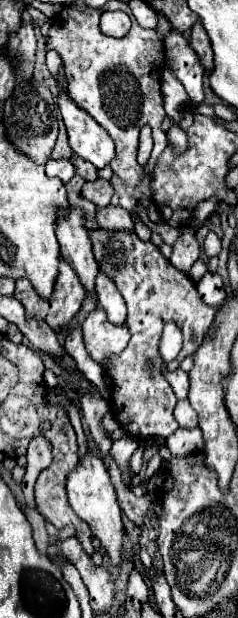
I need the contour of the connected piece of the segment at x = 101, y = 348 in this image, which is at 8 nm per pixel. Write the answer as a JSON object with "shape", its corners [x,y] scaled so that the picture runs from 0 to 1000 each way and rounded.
{"shape":[[[403,497],[353,519],[345,526],[353,536],[353,555],[370,571],[387,574],[395,584],[412,584],[420,591],[454,591],[454,578],[466,573],[504,573],[513,565],[529,561],[546,542],[538,542],[538,529],[529,526],[471,526],[445,516],[437,500]]]}

